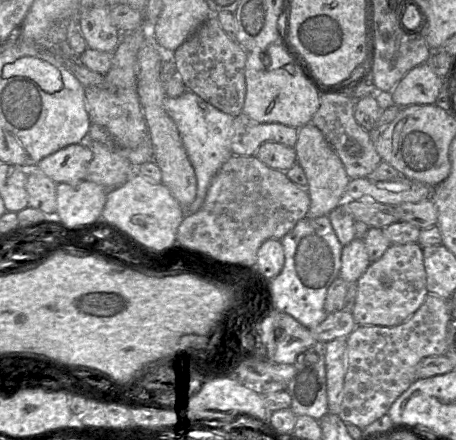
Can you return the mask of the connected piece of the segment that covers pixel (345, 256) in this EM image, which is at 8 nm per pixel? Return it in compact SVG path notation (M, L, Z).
M354 238L342 248L339 277L347 284L356 283L369 265L364 239Z

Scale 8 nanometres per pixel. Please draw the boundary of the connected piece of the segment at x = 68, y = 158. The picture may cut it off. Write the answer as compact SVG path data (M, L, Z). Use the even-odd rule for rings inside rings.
M88 142L66 146L43 158L37 170L44 173L56 184L77 185L86 179L86 169L92 159Z

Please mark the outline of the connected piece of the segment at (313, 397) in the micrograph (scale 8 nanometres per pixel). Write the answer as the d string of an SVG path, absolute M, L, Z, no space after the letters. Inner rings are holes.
M318 342L299 354L294 363L295 374L289 381L286 390L292 398L290 409L297 416L307 415L321 420L329 412L326 390L325 344Z

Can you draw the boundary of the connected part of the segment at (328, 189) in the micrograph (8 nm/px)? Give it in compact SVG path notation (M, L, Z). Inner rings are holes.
M308 123L298 130L298 140L294 147L297 163L302 167L308 181L310 208L307 216L317 218L327 216L345 200L345 192L350 181L345 167L323 133Z

